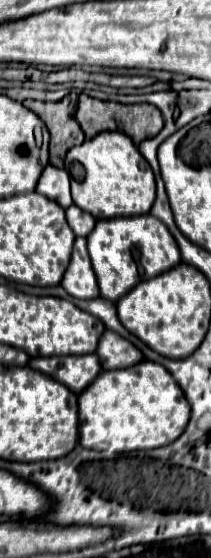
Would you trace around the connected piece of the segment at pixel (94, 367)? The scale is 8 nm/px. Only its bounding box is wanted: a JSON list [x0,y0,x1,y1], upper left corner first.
[30,355,102,393]

